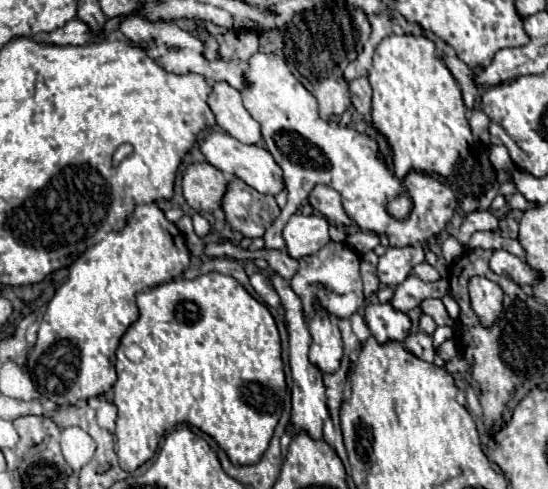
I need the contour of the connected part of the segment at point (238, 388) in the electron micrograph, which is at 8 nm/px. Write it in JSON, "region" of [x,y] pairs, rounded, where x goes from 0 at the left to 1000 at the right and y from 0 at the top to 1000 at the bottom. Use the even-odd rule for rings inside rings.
{"region":[[[401,558],[296,579],[252,599],[248,620],[255,648],[237,665],[212,718],[215,775],[208,783],[208,828],[215,836],[215,857],[208,890],[219,955],[234,967],[248,963],[285,926],[299,885],[332,865],[383,890],[427,951],[471,947],[500,890],[522,812],[511,685],[489,628],[471,620],[427,566]]]}

